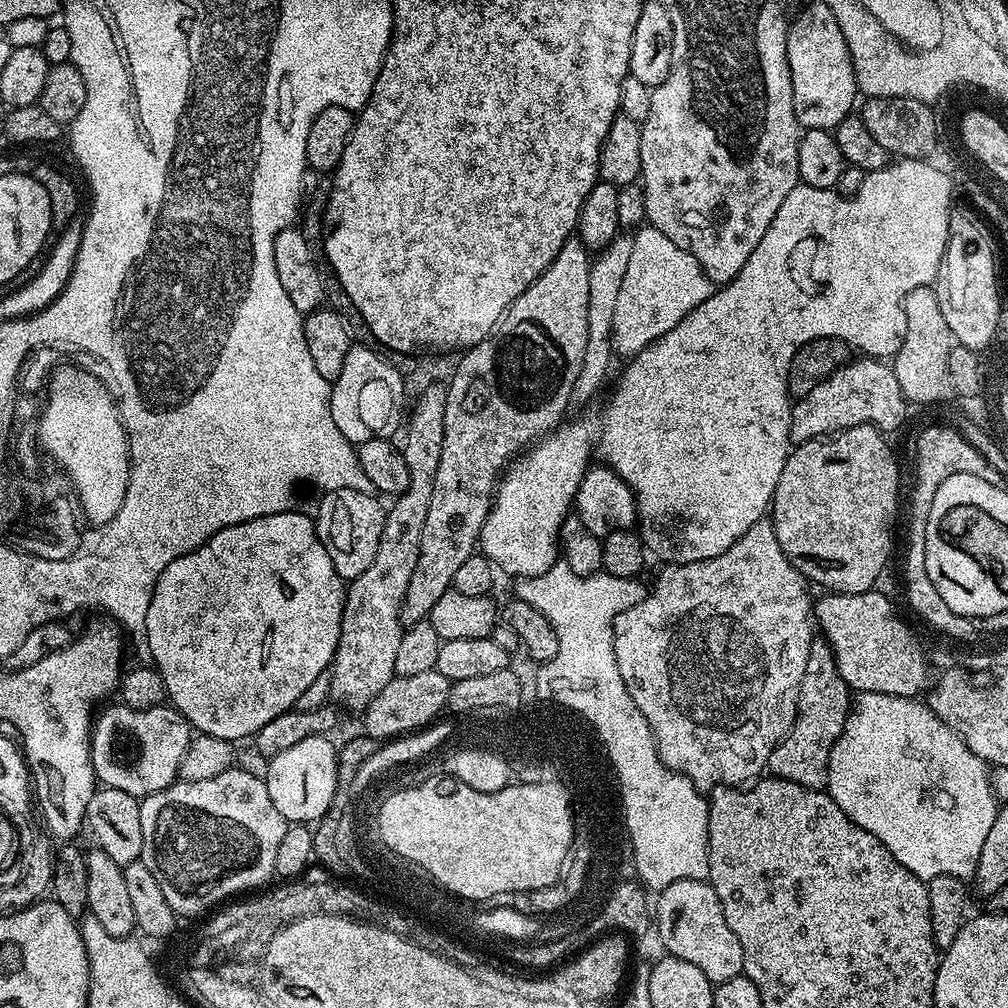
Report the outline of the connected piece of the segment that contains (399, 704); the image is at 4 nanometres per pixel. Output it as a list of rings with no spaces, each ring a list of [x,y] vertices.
[[[435,670],[426,674],[393,676],[386,690],[382,690],[382,694],[378,694],[378,698],[374,698],[374,702],[370,702],[370,706],[364,709],[363,731],[378,741],[388,742],[431,725],[439,717],[436,715],[445,711],[449,687],[450,681]]]

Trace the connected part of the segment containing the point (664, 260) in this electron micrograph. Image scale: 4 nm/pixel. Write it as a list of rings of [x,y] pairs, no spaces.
[[[640,226],[635,229],[632,236],[632,249],[630,250],[630,266],[626,266],[626,278],[622,278],[622,287],[618,293],[618,303],[614,309],[614,326],[612,327],[612,351],[617,357],[631,358],[646,346],[650,346],[659,336],[674,330],[690,310],[702,306],[706,298],[712,295],[714,285],[702,266],[690,253],[682,250],[662,230],[651,226]]]

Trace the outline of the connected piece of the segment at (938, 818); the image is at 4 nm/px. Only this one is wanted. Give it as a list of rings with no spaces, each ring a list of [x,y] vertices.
[[[862,692],[855,697],[848,721],[830,750],[826,791],[855,824],[870,830],[898,863],[925,882],[938,878],[938,874],[971,881],[998,811],[989,769],[960,735],[937,718],[927,703],[881,692]]]

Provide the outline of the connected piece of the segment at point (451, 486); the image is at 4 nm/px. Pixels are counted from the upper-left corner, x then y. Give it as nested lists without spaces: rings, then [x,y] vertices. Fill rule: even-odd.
[[[579,238],[567,240],[562,246],[562,250],[558,252],[558,258],[554,258],[552,265],[509,306],[507,312],[504,313],[503,327],[493,331],[492,335],[486,337],[481,344],[475,344],[473,348],[467,349],[461,355],[464,357],[461,358],[460,365],[457,366],[452,380],[449,379],[447,381],[448,397],[444,407],[442,458],[438,462],[438,470],[434,474],[434,494],[430,494],[430,510],[426,510],[426,526],[422,526],[422,546],[418,554],[418,566],[414,566],[414,574],[410,574],[410,586],[406,586],[406,594],[400,603],[400,621],[404,625],[411,626],[431,617],[434,602],[438,602],[438,598],[442,598],[442,594],[450,591],[454,582],[455,572],[462,567],[462,562],[466,562],[466,558],[470,558],[477,551],[480,542],[480,531],[486,522],[488,511],[492,508],[492,497],[495,493],[496,485],[509,461],[525,446],[531,445],[533,442],[547,436],[565,419],[564,411],[570,408],[574,381],[578,379],[578,370],[582,370],[582,358],[586,355],[586,306],[590,306],[591,269],[589,249],[585,248],[584,243]]]

